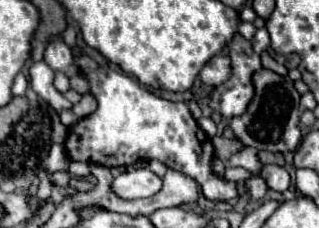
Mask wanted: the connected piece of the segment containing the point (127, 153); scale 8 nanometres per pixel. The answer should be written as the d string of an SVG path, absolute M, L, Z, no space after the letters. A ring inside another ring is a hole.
M86 55L74 61L90 81L90 91L98 101L98 109L68 129L64 149L72 161L116 167L158 159L166 167L192 177L202 187L202 193L208 199L222 201L236 197L236 183L222 181L212 173L210 163L214 147L212 143L208 143L206 133L198 127L184 101L174 103L162 99L142 87L130 75L112 71L110 67L100 67Z

